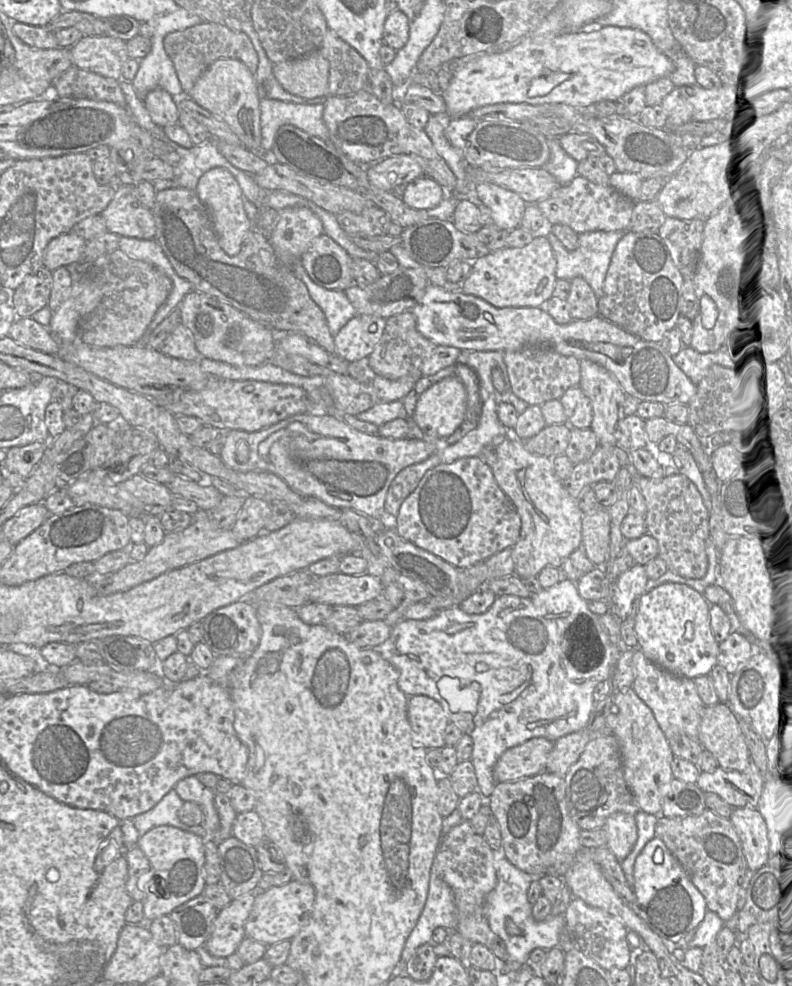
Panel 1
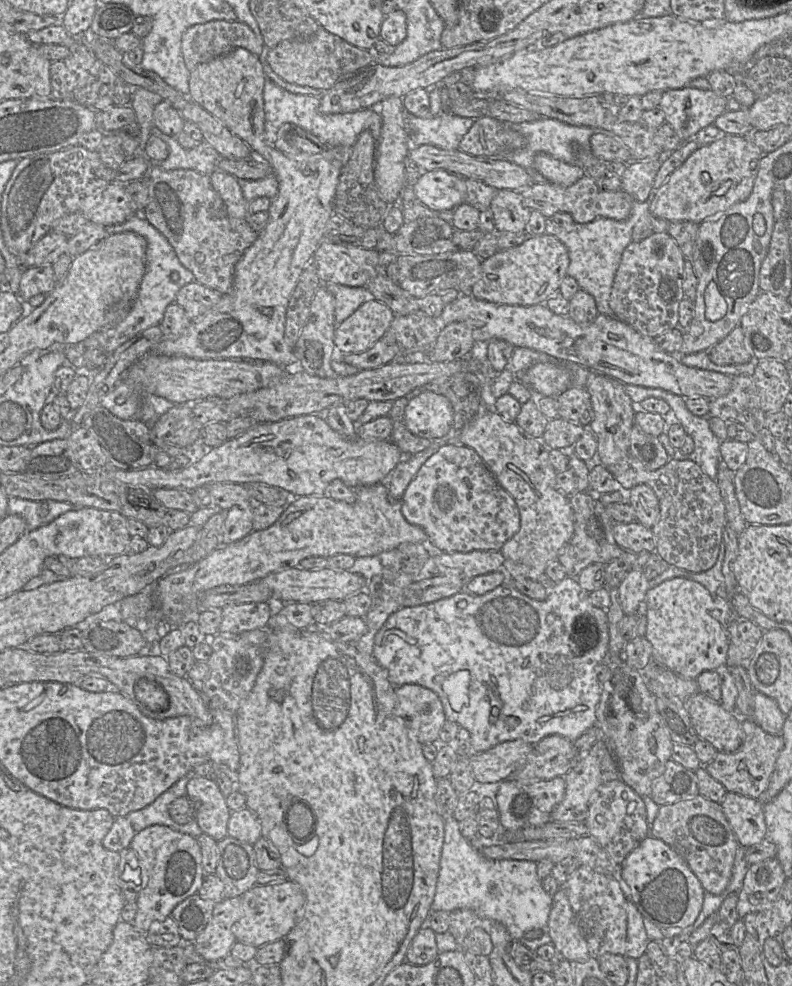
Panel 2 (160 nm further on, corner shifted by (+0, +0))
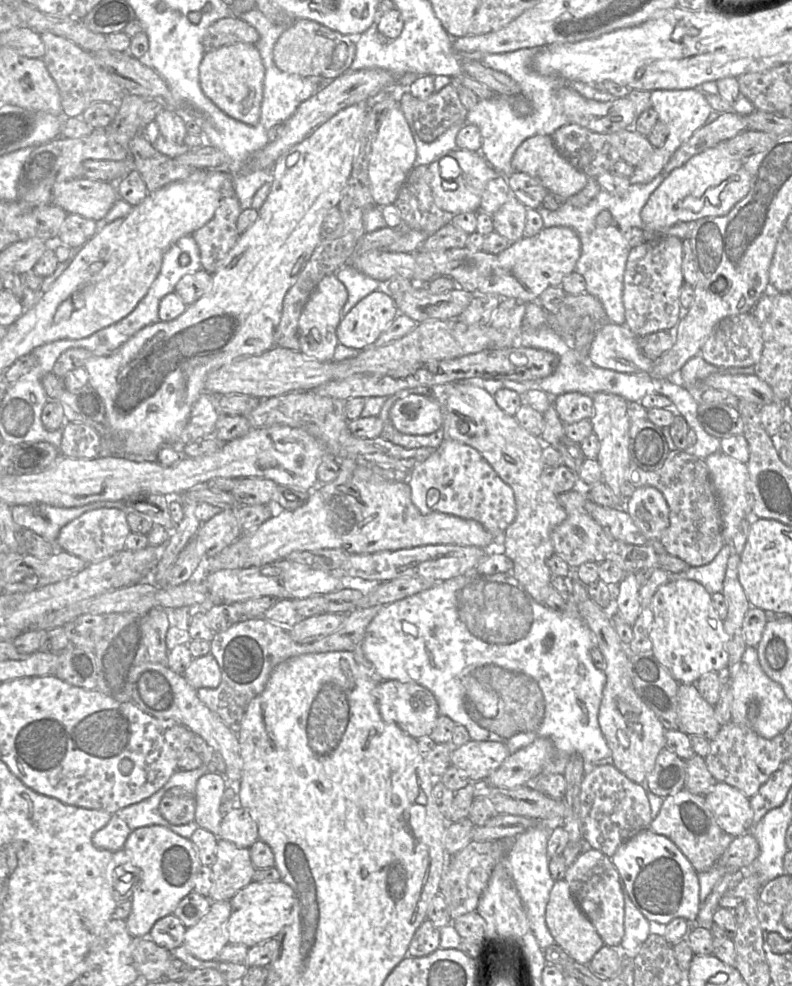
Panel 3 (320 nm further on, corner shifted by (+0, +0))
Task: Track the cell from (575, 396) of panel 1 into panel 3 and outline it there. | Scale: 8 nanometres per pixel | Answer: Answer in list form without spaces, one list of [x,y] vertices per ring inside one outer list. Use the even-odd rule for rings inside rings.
[[[568,392],[553,399],[554,407],[564,424],[572,424],[593,416],[592,395]]]

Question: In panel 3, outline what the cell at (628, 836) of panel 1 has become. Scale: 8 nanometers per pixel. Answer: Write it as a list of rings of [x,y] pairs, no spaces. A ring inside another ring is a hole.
[[[603,762],[586,771],[580,790],[580,820],[581,835],[592,848],[611,858],[618,847],[641,831],[650,828],[651,809],[646,795],[648,788],[645,784],[638,784],[620,772],[611,762]]]

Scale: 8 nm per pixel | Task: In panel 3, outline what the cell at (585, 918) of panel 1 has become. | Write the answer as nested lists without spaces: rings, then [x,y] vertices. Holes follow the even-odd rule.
[[[591,848],[567,868],[564,879],[575,902],[595,927],[604,945],[619,948],[624,935],[624,899],[620,890],[620,876],[611,859]]]

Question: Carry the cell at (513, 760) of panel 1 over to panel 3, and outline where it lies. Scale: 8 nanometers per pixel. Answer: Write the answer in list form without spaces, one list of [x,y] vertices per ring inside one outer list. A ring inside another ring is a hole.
[[[470,739],[466,744],[453,748],[451,765],[475,782],[485,780],[509,755],[509,749],[501,742]]]

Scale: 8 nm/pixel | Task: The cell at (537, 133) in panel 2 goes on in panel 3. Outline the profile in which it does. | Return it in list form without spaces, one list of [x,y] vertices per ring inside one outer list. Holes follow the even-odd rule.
[[[541,47],[522,48],[507,53],[485,54],[481,57],[481,62],[486,67],[505,73],[512,78],[519,85],[521,94],[528,99],[532,107],[529,115],[518,116],[512,108],[513,97],[495,94],[490,99],[479,99],[476,106],[468,111],[466,123],[477,126],[481,133],[480,153],[499,175],[507,178],[515,172],[511,165],[513,155],[526,139],[537,134],[551,136],[558,128],[569,124],[557,97],[559,88],[572,88],[583,97],[599,102],[608,102],[616,98],[608,92],[596,90],[589,84],[570,81],[557,75],[543,76],[537,73],[532,68],[532,61],[540,50]]]

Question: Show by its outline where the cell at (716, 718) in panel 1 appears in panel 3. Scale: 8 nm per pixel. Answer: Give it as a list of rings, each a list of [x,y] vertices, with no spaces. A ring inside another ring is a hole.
[[[679,684],[677,692],[679,729],[689,735],[699,735],[708,741],[718,734],[721,725],[716,719],[714,706],[710,705],[699,693],[695,684]]]

